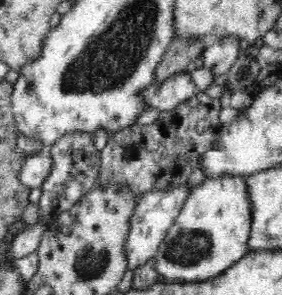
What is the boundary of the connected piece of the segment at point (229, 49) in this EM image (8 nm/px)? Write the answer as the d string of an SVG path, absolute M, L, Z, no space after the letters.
M238 35L221 36L218 42L203 50L203 66L211 70L213 76L226 74L238 60L240 52L242 52L242 40Z

